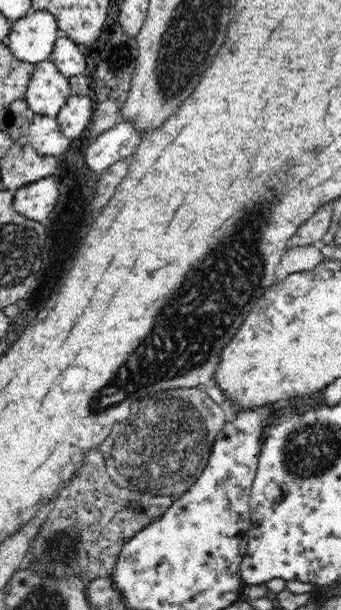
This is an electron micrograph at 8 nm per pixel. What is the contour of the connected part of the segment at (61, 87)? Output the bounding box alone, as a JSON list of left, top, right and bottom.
[26,60,73,117]

